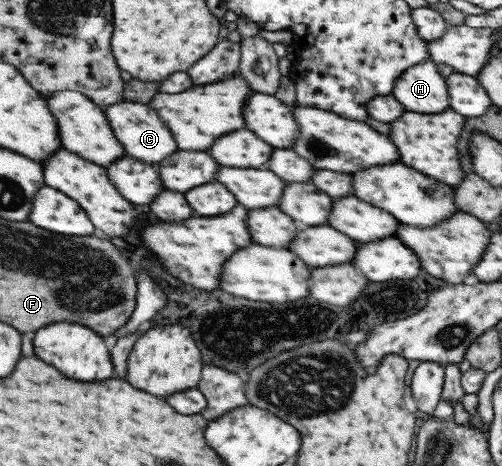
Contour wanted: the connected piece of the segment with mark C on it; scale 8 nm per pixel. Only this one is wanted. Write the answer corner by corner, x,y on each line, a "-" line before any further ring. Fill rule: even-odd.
123,100
121,103
108,105
105,110
111,127
114,128
115,137
123,144
128,156
147,164
158,165
180,150
170,127
163,123
157,110
153,109
150,104

